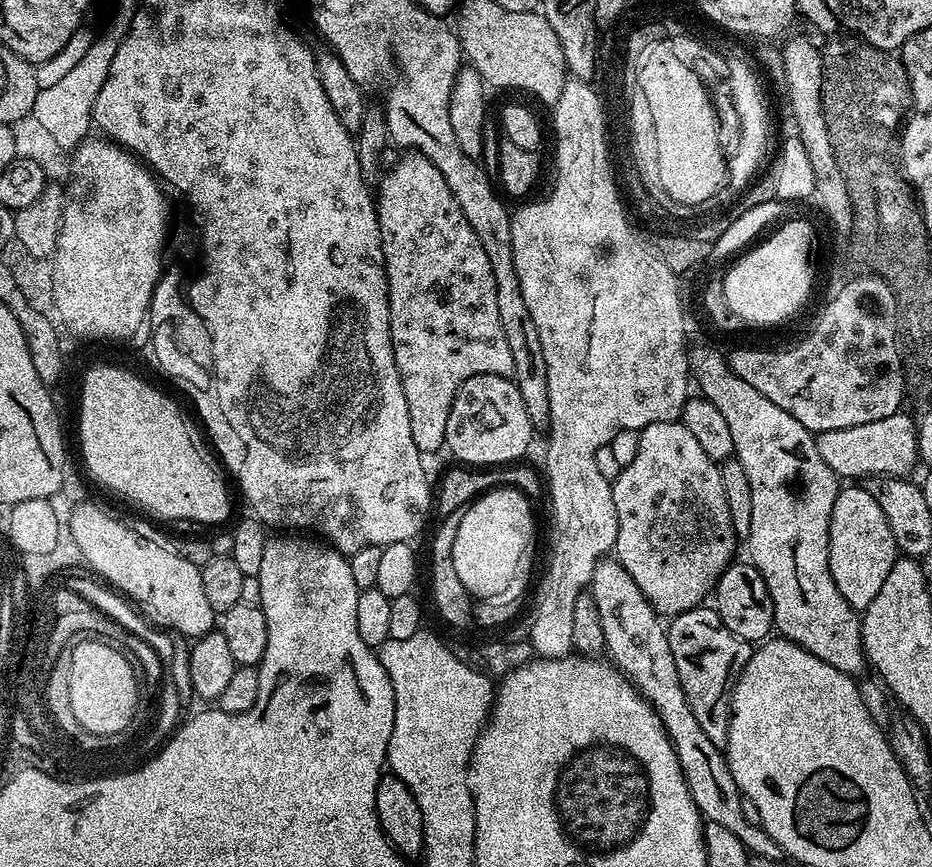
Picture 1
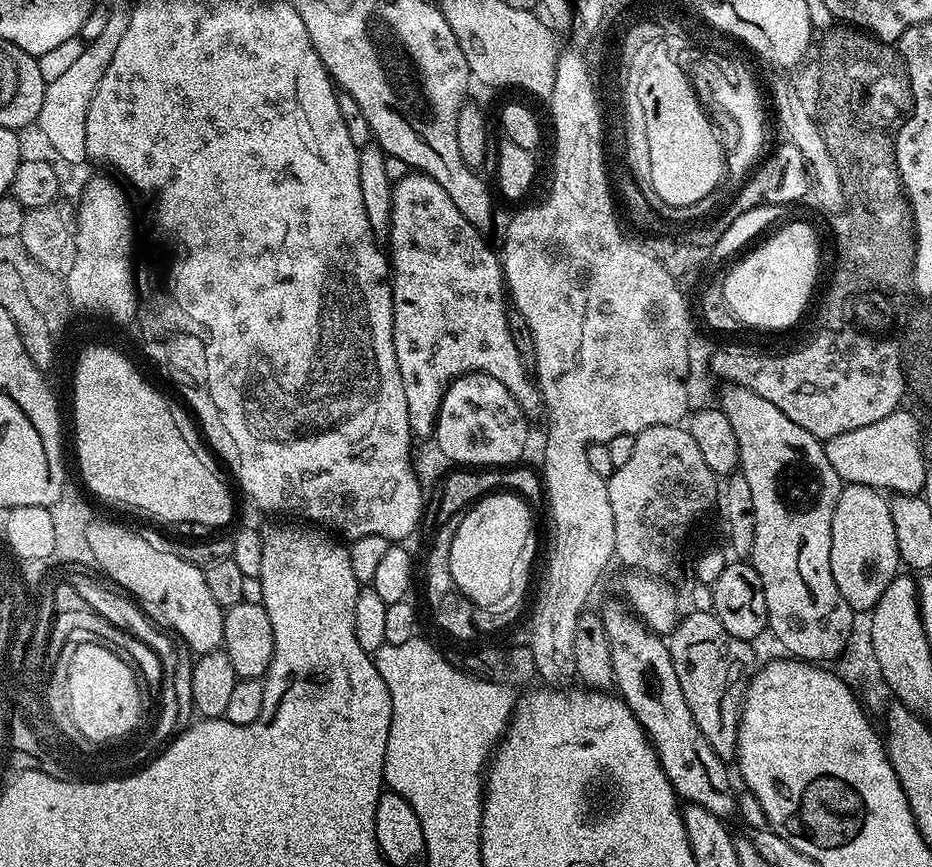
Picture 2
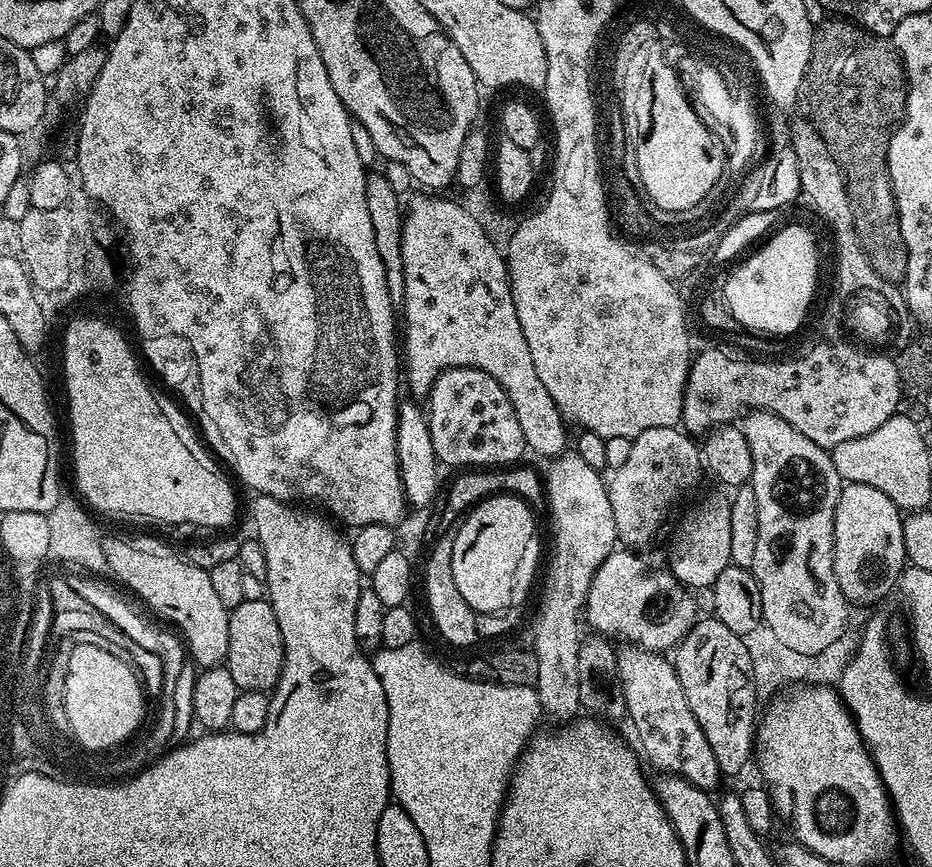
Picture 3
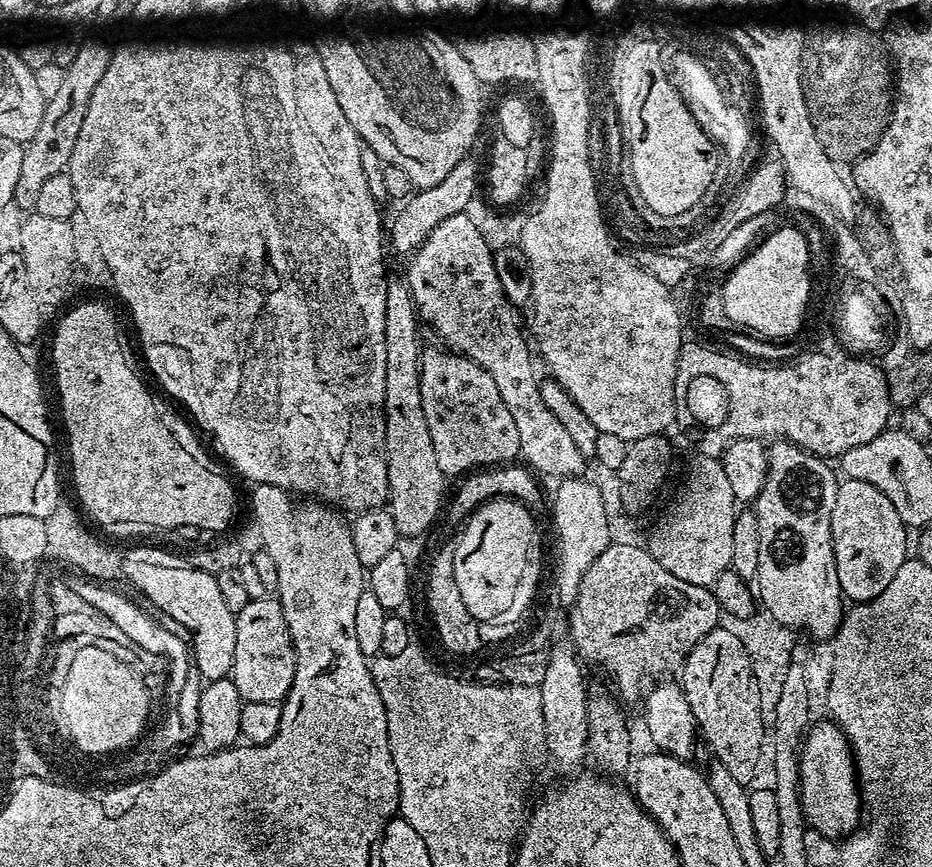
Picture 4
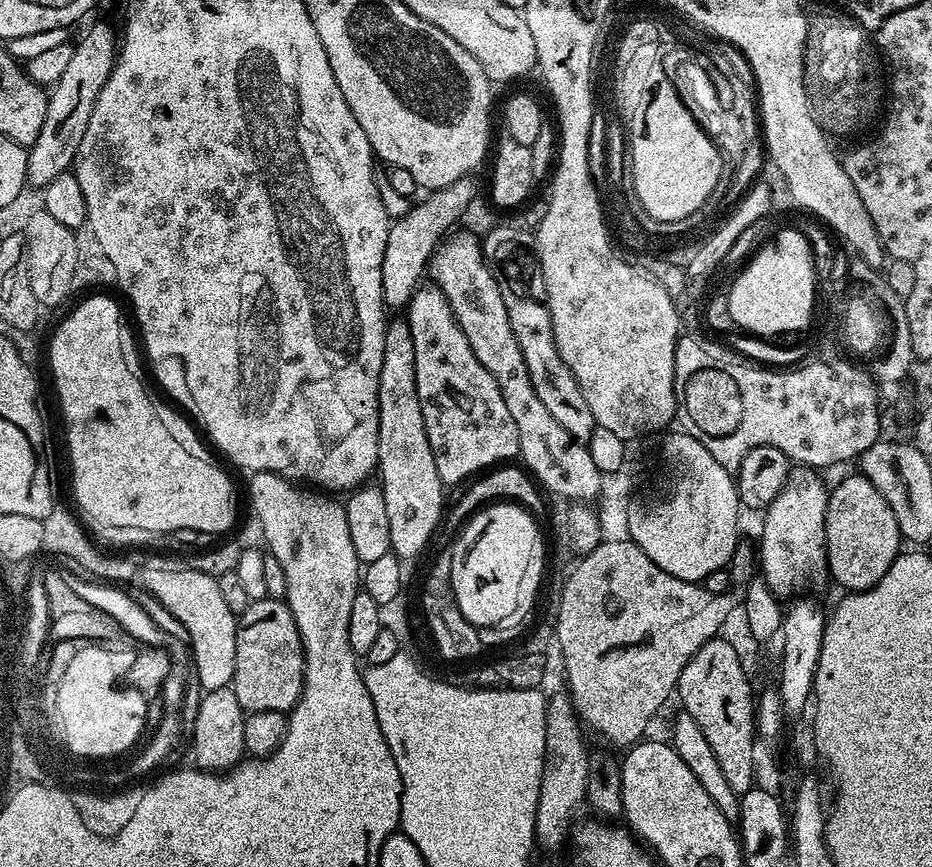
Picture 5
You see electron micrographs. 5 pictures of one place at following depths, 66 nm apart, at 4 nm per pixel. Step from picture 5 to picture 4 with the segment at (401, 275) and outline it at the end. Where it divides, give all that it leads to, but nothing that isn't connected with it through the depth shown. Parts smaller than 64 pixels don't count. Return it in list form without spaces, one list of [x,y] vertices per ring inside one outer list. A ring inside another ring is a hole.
[[[466,158],[438,182],[438,186],[430,186],[423,190],[413,191],[407,200],[399,205],[400,213],[390,220],[390,248],[405,258],[411,257],[417,248],[426,242],[430,230],[438,226],[446,218],[459,212],[466,212],[470,200],[478,196],[482,188],[482,164],[473,158]],[[480,188],[480,190],[479,190]]]

